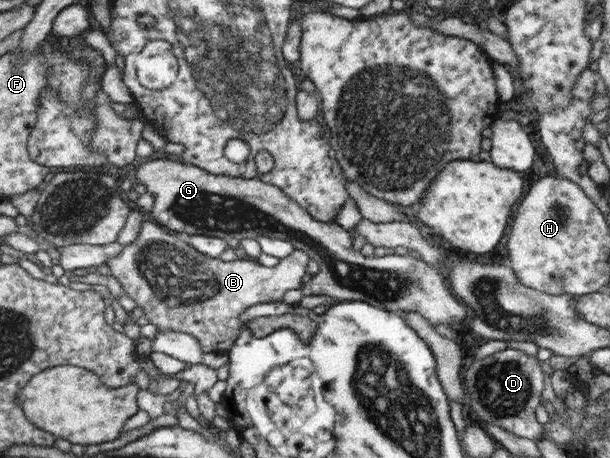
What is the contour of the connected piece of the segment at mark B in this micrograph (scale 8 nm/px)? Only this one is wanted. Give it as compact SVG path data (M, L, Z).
M148 218L142 221L142 229L137 240L125 247L115 258L110 258L108 266L110 274L116 276L131 292L143 314L159 331L183 332L197 339L204 353L227 354L227 350L235 343L240 334L241 318L247 308L259 303L279 303L285 290L299 288L301 276L305 274L308 253L293 249L291 254L280 259L273 267L261 266L256 260L234 259L221 262L218 257L207 258L191 245L177 240L171 234L165 234L157 222Z

